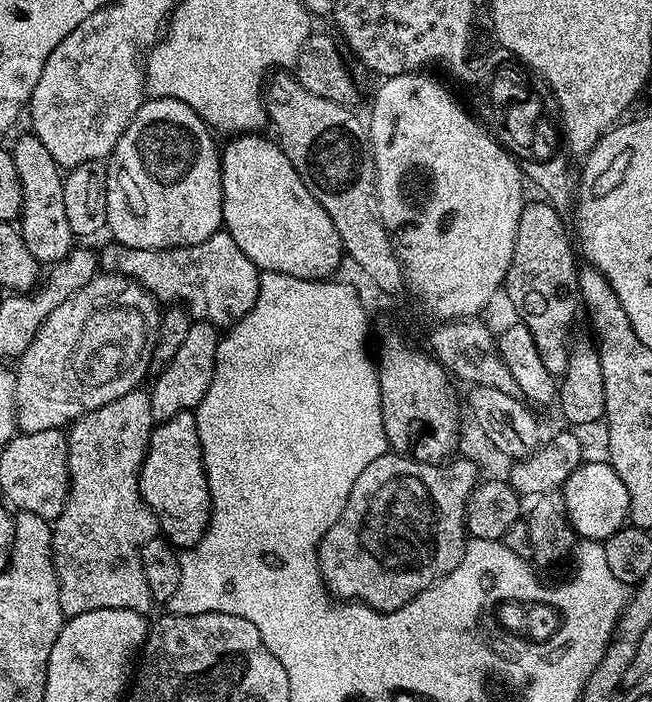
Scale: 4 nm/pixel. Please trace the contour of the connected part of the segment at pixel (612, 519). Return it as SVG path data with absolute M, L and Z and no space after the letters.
M588 460L574 469L562 485L562 491L577 537L603 542L610 538L610 534L625 527L629 519L630 494L626 494L626 485L622 483L622 478L618 478L611 464L600 460Z

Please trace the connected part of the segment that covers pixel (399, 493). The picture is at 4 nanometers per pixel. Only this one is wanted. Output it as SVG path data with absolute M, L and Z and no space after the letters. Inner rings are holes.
M391 450L374 458L358 474L358 482L354 482L354 490L350 490L338 522L326 530L320 543L320 573L328 591L337 601L359 602L379 612L393 612L406 606L406 602L434 586L463 560L468 499L477 485L477 466L465 458L427 464Z

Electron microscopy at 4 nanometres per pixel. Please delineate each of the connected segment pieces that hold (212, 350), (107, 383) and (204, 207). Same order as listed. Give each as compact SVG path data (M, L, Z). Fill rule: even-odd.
M193 320L182 346L170 358L168 364L159 369L160 377L156 385L150 388L152 397L153 421L169 420L174 414L193 411L206 398L206 390L210 390L210 382L214 378L214 366L222 332L215 324L205 320Z
M104 272L93 276L90 282L86 282L86 286L82 286L82 290L78 290L70 298L66 298L66 302L62 302L62 306L58 306L58 310L54 310L54 314L50 314L50 318L46 318L46 322L42 322L38 334L34 334L34 342L30 342L30 346L26 346L26 350L19 356L18 363L15 365L17 429L20 432L37 432L51 428L63 429L65 426L71 425L72 421L77 420L79 416L85 416L90 410L98 410L98 406L106 406L106 402L114 402L114 398L122 398L122 394L137 391L139 384L136 383L147 374L148 367L153 367L154 364L156 343L160 337L161 311L161 305L156 297L150 295L140 283L132 280L129 276L122 276L115 272Z
M157 96L145 99L106 161L106 228L109 233L112 231L111 239L115 243L128 248L181 248L206 242L210 234L221 231L224 195L221 149L218 144L216 148L215 138L213 129L204 123L193 108L186 106L186 102Z

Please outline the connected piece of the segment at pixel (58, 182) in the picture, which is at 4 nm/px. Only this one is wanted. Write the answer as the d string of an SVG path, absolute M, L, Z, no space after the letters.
M35 134L27 135L18 137L16 141L13 139L10 144L14 170L18 170L18 182L22 186L18 227L22 242L26 242L26 250L34 254L41 266L51 266L66 258L66 254L70 254L73 248L77 247L78 238L70 230L70 222L66 219L66 202L62 199L62 169Z

